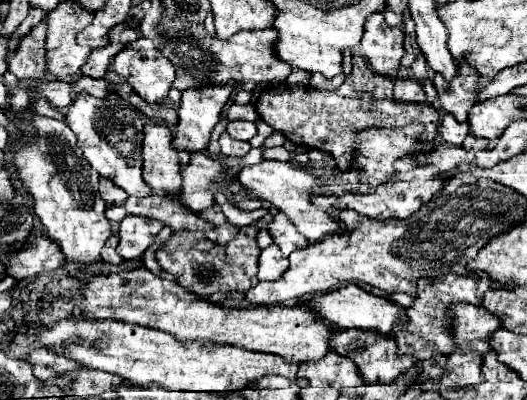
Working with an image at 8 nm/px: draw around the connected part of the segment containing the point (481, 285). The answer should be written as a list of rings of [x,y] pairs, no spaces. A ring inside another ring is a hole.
[[[484,272],[468,273],[465,275],[434,276],[434,278],[420,278],[418,280],[418,294],[414,298],[414,304],[404,308],[406,310],[406,326],[396,326],[392,330],[394,340],[398,344],[400,354],[412,354],[418,360],[426,360],[434,354],[450,354],[456,344],[450,336],[450,324],[446,320],[446,306],[452,302],[466,302],[466,304],[480,304],[488,289],[494,290],[503,288],[498,282],[491,282]]]

